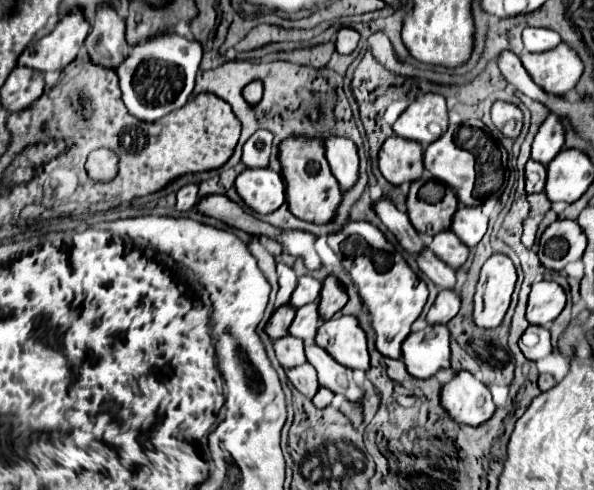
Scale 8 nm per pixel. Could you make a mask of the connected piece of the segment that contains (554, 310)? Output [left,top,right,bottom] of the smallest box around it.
[526,280,566,326]

